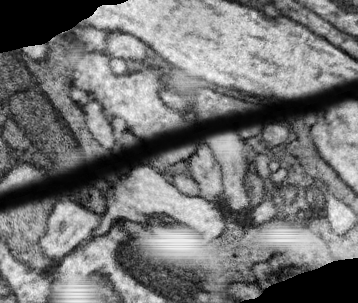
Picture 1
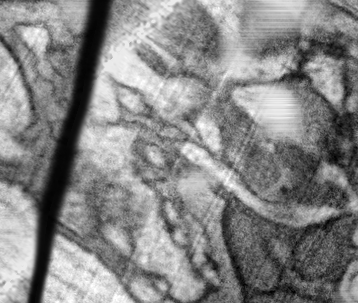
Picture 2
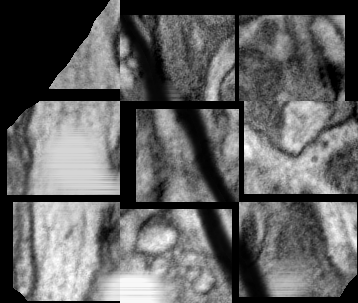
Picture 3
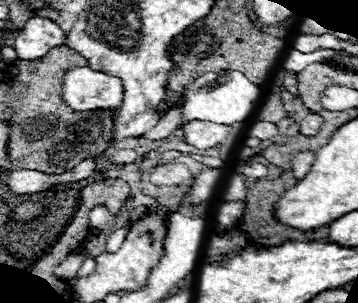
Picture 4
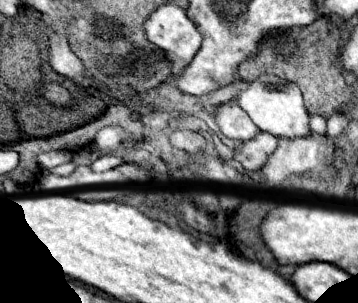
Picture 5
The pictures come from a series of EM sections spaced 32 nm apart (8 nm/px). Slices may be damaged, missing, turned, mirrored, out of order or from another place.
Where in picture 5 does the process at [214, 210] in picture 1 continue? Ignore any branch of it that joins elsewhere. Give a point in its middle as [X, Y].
[271, 104]

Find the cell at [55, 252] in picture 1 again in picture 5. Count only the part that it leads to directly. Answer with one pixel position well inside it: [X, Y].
[168, 28]

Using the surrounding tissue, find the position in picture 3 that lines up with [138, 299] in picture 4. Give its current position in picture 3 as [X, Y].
[126, 81]

